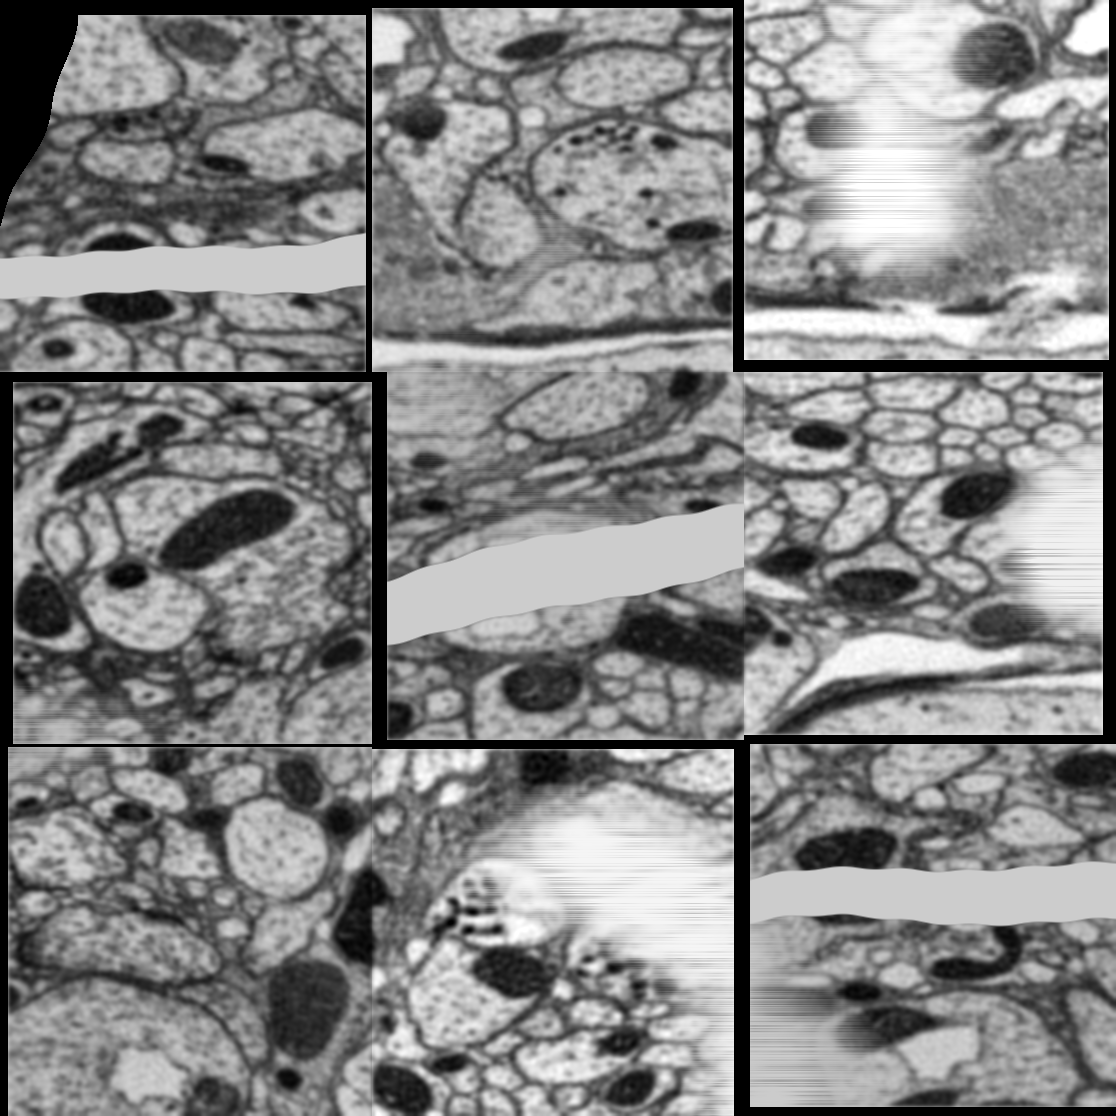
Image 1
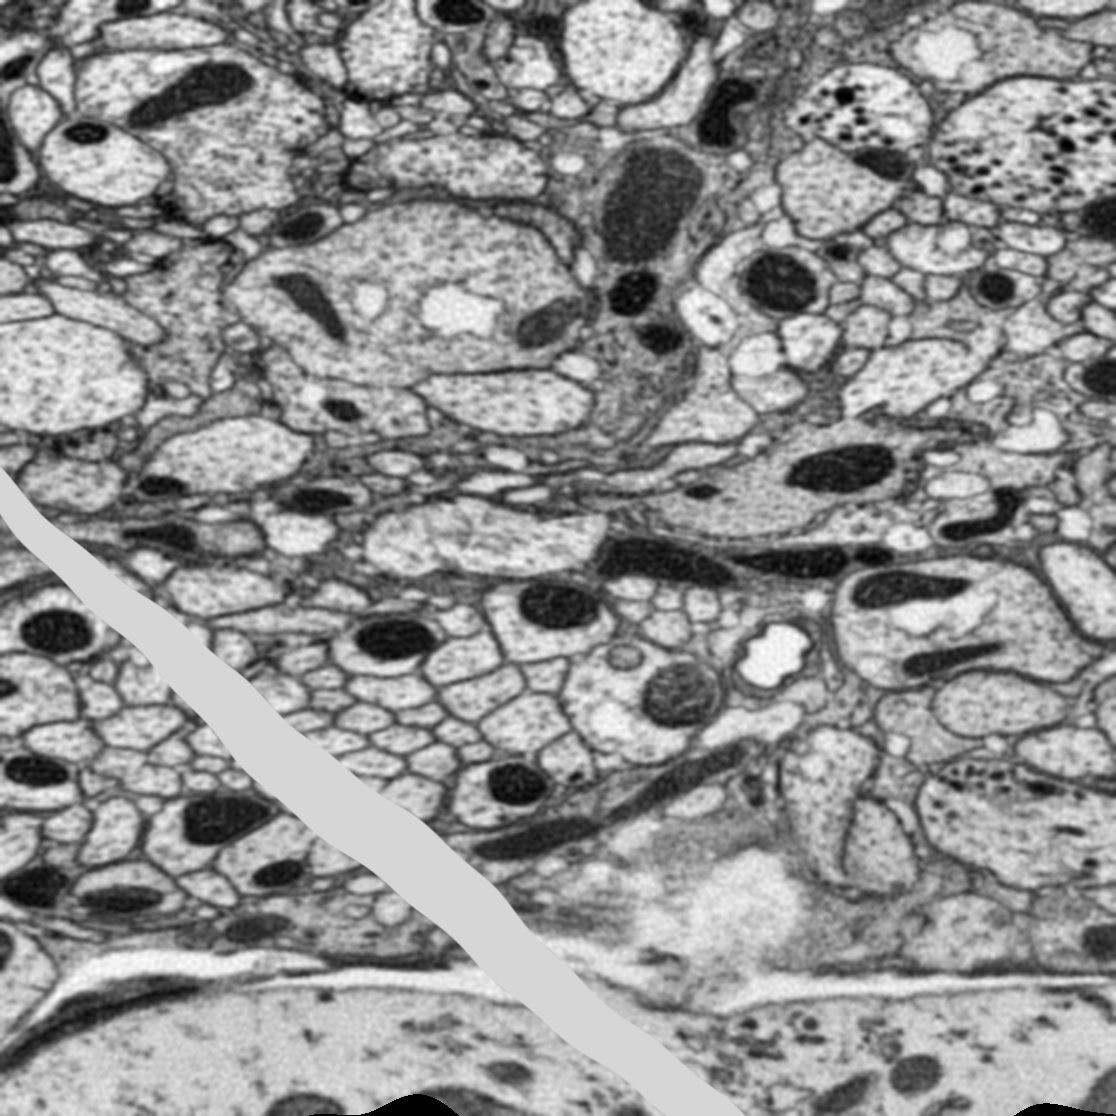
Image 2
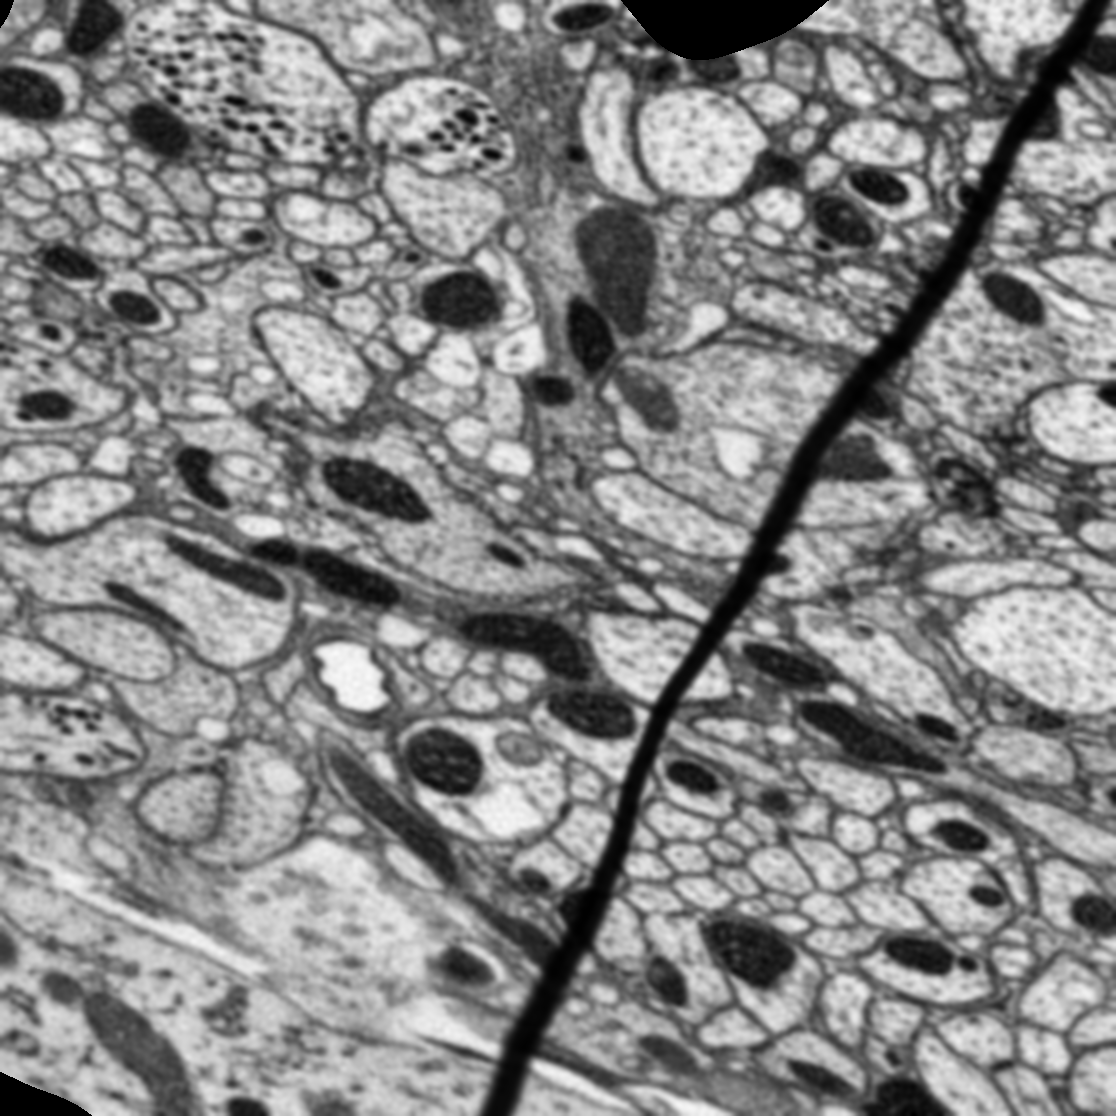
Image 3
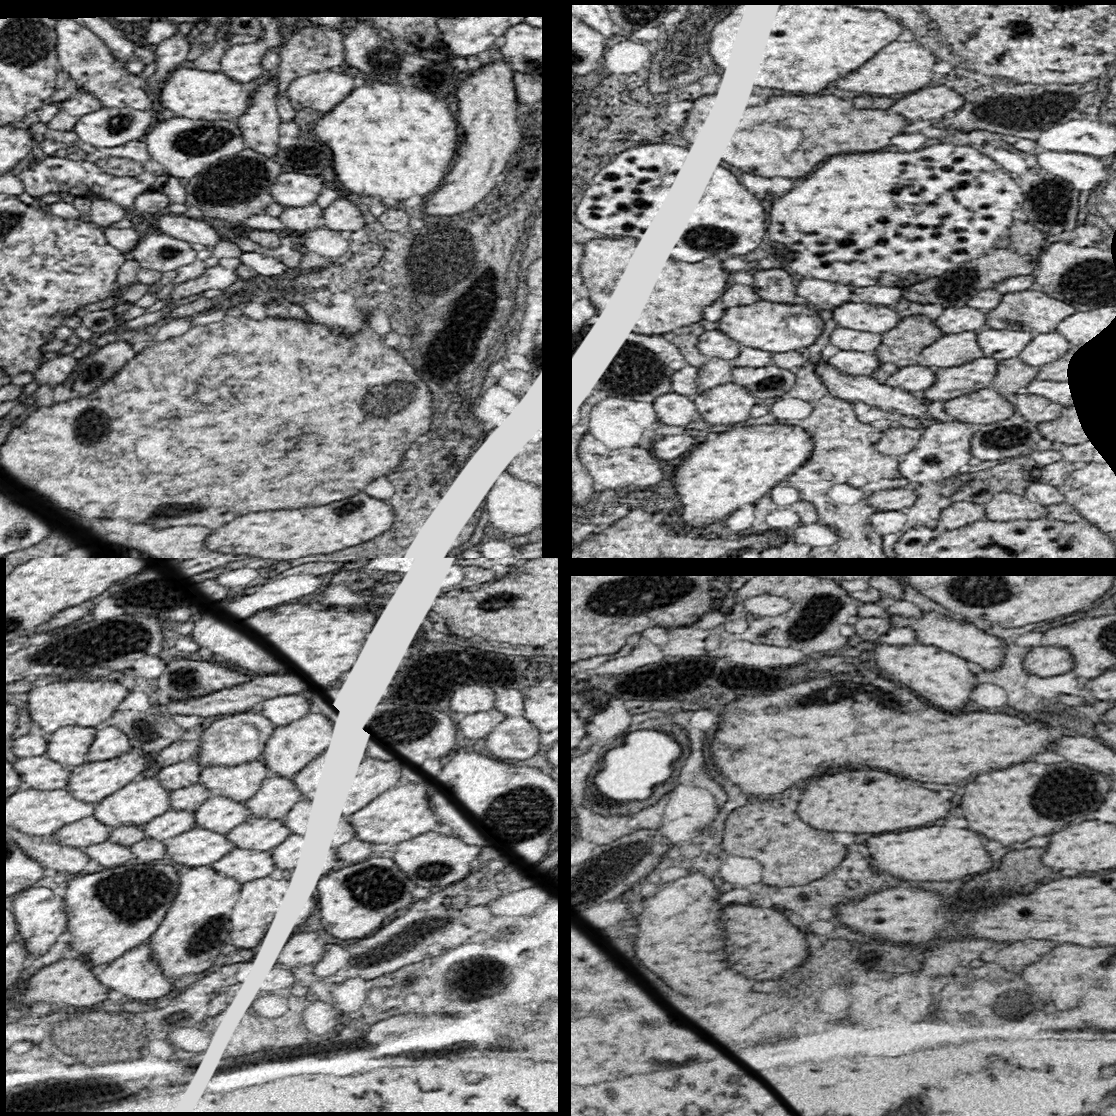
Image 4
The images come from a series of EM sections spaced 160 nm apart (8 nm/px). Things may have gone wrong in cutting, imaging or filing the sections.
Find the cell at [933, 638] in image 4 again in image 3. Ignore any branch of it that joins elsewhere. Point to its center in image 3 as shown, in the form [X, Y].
[28, 464]

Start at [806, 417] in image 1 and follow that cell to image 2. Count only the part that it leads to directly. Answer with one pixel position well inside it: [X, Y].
[74, 743]

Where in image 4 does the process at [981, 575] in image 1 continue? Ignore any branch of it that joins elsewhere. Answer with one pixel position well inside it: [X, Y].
[137, 975]

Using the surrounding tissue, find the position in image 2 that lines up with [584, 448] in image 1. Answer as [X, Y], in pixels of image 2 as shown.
[532, 447]

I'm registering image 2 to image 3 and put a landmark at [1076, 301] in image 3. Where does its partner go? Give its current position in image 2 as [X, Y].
[165, 56]

